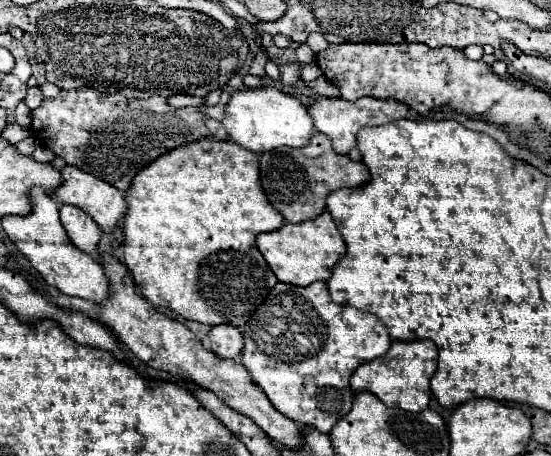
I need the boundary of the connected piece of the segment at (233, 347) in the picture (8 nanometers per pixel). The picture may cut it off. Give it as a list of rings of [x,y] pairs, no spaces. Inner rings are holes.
[[[214,325],[208,333],[212,353],[224,359],[236,359],[244,347],[244,337],[234,325]]]

